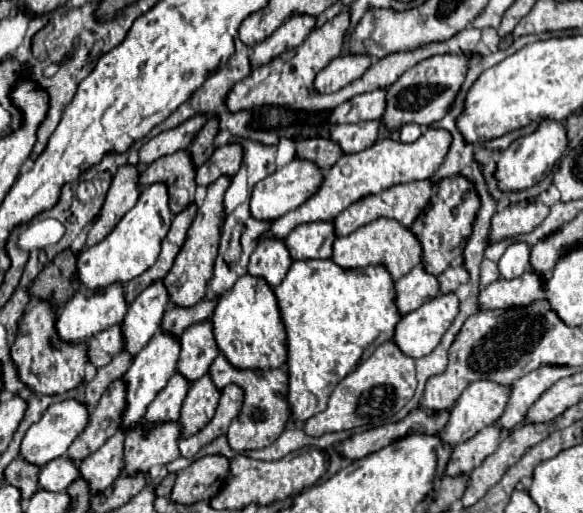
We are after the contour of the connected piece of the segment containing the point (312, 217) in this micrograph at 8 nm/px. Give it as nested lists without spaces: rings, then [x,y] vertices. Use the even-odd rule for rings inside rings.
[[[426,128],[424,134],[416,140],[416,142],[410,142],[410,144],[402,144],[398,140],[392,140],[392,138],[386,138],[386,140],[378,140],[374,142],[374,146],[358,152],[358,154],[344,154],[326,174],[324,174],[324,182],[320,186],[320,190],[310,198],[306,200],[300,208],[288,212],[286,216],[278,218],[272,222],[272,228],[270,232],[266,232],[262,238],[266,236],[276,236],[276,238],[286,238],[296,226],[300,224],[306,224],[306,222],[316,222],[316,220],[334,220],[342,210],[346,210],[350,204],[358,202],[360,198],[368,196],[368,194],[378,194],[390,186],[396,186],[396,184],[402,184],[402,182],[416,182],[416,180],[426,180],[426,178],[432,178],[434,172],[440,168],[440,164],[444,162],[448,150],[450,150],[450,144],[452,144],[452,134],[444,128]]]

